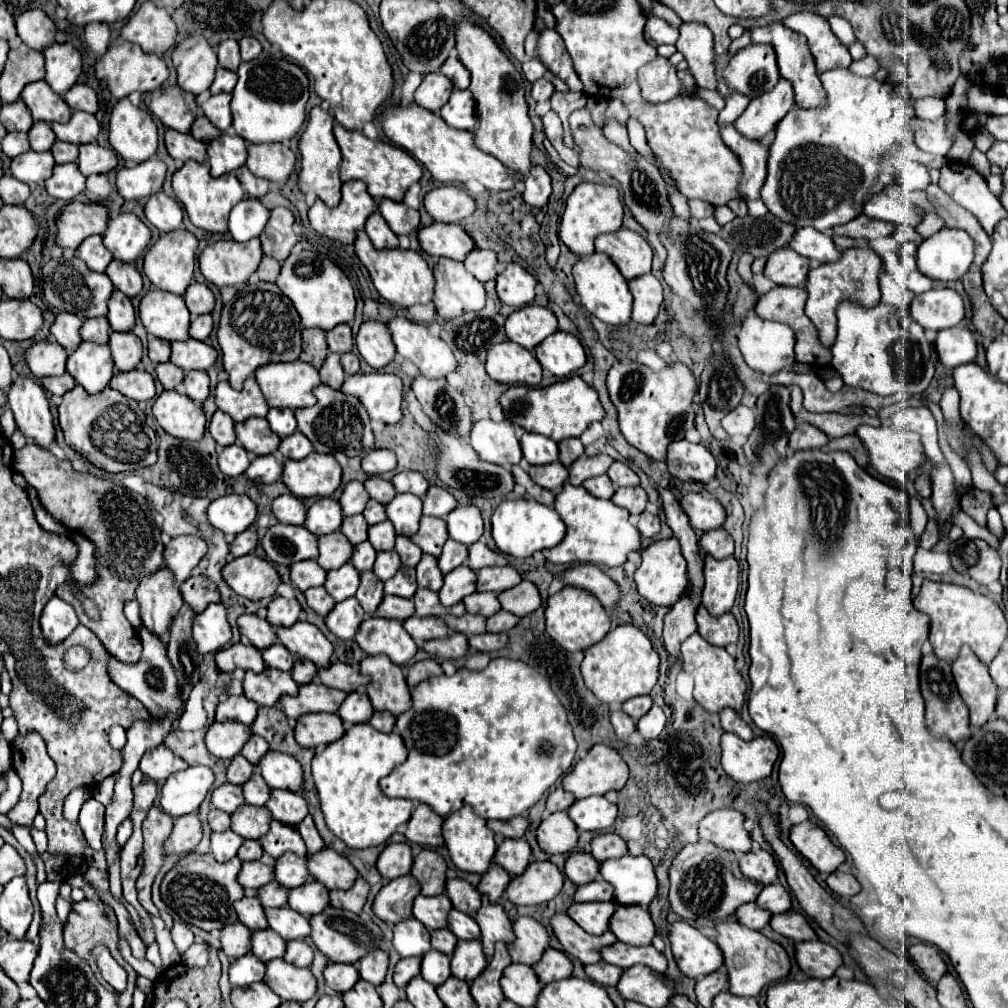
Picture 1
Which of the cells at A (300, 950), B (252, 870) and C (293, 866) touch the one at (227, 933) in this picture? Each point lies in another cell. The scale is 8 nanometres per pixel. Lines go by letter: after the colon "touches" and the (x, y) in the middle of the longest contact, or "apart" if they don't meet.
A: apart
B: apart
C: apart

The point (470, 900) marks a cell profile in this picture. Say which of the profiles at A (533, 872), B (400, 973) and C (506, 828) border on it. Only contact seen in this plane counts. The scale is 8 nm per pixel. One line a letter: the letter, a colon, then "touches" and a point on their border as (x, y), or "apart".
A: apart
B: apart
C: apart

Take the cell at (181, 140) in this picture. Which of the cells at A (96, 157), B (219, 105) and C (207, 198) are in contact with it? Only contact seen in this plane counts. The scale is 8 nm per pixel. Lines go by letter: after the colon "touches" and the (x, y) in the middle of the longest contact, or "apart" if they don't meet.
A: apart
B: apart
C: touches (194, 160)

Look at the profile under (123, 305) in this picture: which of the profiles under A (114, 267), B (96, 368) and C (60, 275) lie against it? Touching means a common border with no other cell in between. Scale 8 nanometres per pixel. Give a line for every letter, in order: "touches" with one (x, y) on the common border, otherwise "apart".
A: touches (122, 292)
B: apart
C: touches (107, 302)

